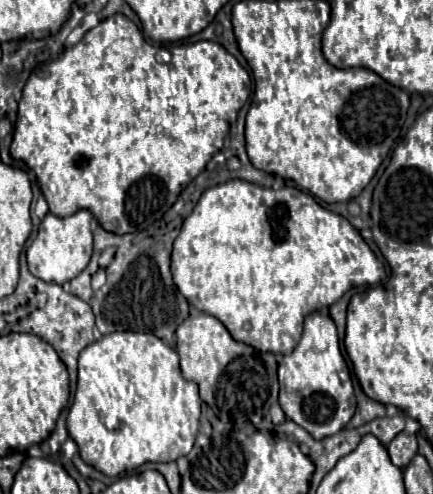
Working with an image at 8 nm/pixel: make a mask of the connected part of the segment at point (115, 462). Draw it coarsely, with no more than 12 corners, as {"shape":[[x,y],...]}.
{"shape":[[159,337],[81,351],[67,431],[115,477],[187,455],[201,397]]}

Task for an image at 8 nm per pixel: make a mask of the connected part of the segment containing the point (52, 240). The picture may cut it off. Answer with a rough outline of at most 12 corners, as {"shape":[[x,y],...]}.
{"shape":[[87,209],[47,213],[27,249],[29,271],[59,285],[93,253]]}

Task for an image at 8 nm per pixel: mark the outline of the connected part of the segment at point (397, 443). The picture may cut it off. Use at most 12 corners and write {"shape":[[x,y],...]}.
{"shape":[[401,431],[387,447],[397,467],[417,453],[417,439]]}

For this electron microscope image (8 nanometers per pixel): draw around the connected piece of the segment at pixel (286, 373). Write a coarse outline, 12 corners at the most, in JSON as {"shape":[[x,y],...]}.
{"shape":[[333,319],[278,365],[287,417],[325,439],[357,409]]}

